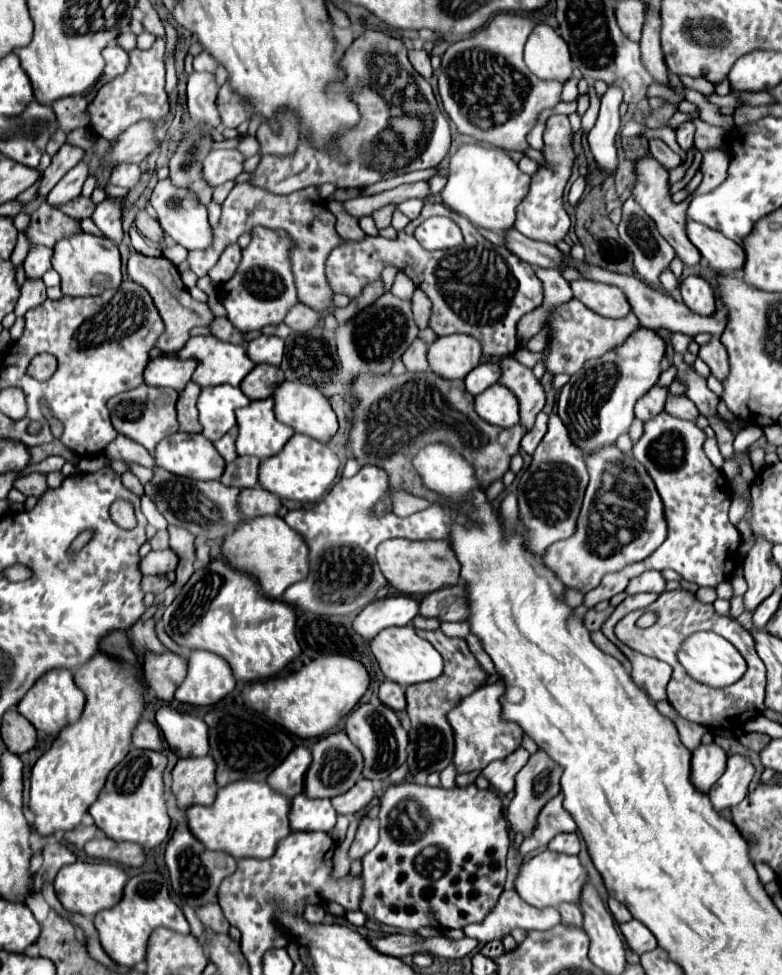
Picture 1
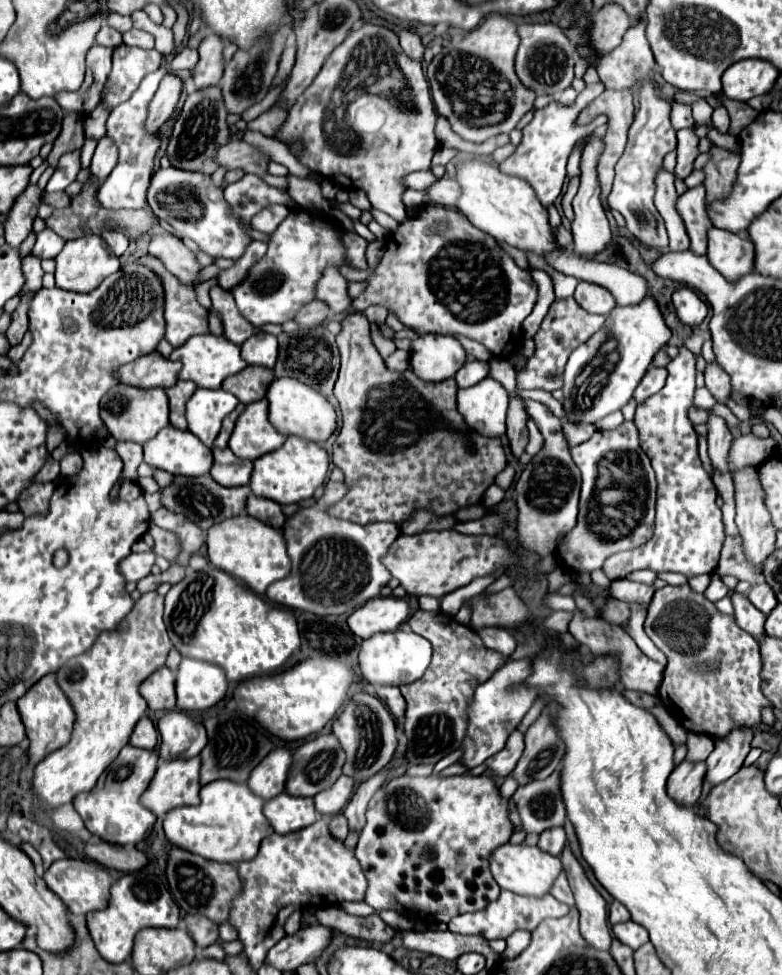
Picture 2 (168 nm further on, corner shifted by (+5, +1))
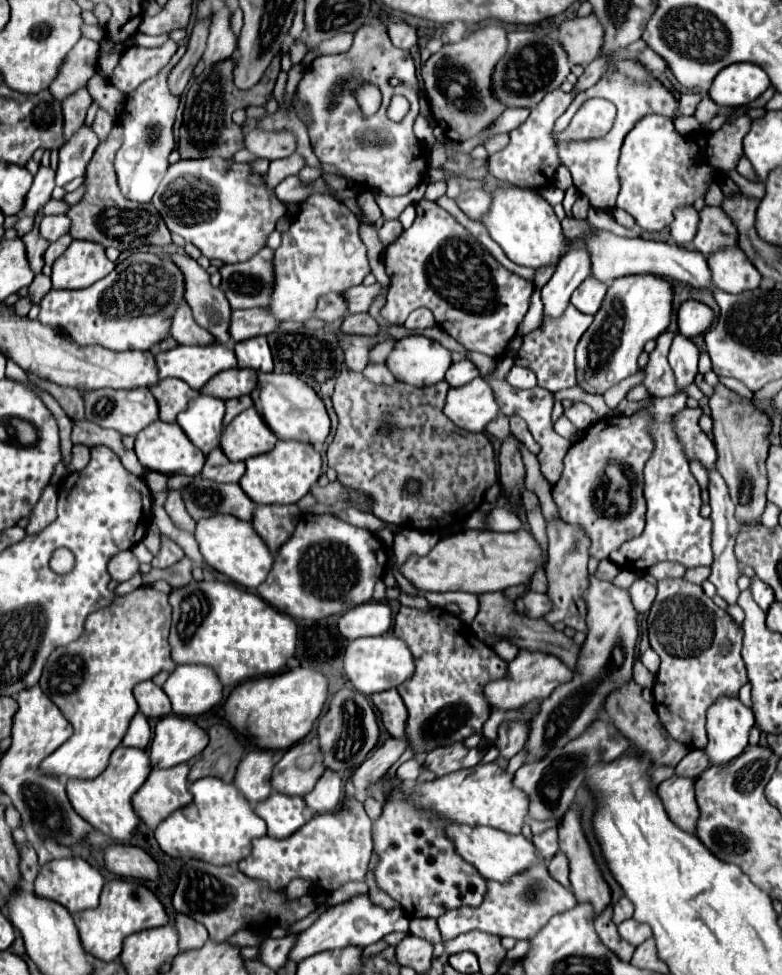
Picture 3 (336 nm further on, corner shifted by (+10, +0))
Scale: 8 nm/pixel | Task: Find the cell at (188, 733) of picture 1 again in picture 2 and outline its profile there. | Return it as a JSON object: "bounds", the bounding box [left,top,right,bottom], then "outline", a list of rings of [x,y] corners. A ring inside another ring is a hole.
{"bounds":[158,711,208,761],"outline":[[[170,711],[160,717],[158,731],[162,739],[160,757],[166,761],[196,757],[208,741],[202,721],[192,719],[182,711]]]}

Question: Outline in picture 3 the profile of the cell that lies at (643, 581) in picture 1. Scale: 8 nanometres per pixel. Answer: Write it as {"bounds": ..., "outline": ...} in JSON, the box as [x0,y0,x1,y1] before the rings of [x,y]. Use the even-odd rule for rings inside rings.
{"bounds":[631,578,657,612],"outline":[[[645,578],[637,580],[631,588],[631,598],[633,598],[633,606],[637,612],[647,612],[655,600],[655,594],[657,594],[657,586],[655,584],[649,584]]]}

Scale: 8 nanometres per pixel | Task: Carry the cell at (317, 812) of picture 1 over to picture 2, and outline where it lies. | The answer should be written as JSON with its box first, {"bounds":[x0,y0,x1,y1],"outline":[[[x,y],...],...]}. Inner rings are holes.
{"bounds":[264,793,318,833],"outline":[[[280,793],[278,797],[266,801],[264,815],[276,833],[292,833],[318,821],[318,811],[312,799],[294,797],[288,793]]]}

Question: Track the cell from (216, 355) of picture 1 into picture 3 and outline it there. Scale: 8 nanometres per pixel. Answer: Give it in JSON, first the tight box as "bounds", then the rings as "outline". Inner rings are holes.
{"bounds":[155,342,237,390],"outline":[[[215,342],[209,346],[177,346],[173,350],[155,352],[155,364],[159,378],[179,378],[193,390],[201,390],[203,384],[221,370],[237,366],[233,350]]]}

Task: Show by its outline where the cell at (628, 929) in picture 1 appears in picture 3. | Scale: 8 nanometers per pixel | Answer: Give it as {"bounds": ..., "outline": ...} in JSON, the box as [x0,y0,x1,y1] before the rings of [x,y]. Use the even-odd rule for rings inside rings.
{"bounds":[619,918,653,946],"outline":[[[631,918],[631,920],[625,920],[623,924],[619,924],[619,934],[621,934],[621,938],[629,940],[633,946],[639,946],[647,938],[651,938],[653,932],[647,924],[641,924],[641,922]]]}

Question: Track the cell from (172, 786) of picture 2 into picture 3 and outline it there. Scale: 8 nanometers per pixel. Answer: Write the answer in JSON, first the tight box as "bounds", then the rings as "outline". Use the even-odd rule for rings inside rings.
{"bounds":[133,764,193,830],"outline":[[[179,764],[167,770],[153,770],[149,780],[133,796],[133,810],[151,830],[155,830],[157,824],[161,824],[161,820],[165,820],[171,812],[193,802],[187,774],[187,764]]]}

